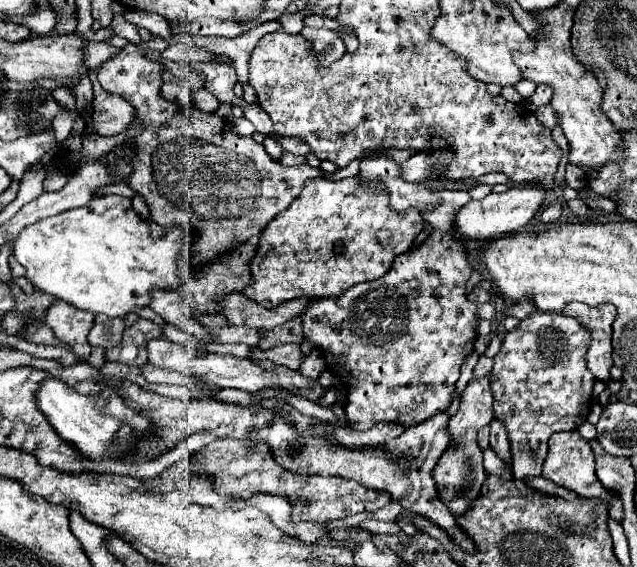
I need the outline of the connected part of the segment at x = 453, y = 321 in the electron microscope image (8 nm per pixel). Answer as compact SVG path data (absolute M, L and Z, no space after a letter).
M383 155L363 159L359 175L365 181L381 179L389 191L393 209L401 211L417 207L423 213L423 219L433 227L433 233L425 239L425 245L413 247L405 255L399 255L385 277L355 285L341 297L325 297L313 301L303 315L303 339L325 351L323 357L331 373L347 389L345 413L353 429L365 431L379 421L411 427L433 417L433 413L445 411L451 405L455 381L459 379L459 367L473 353L477 337L477 305L467 299L465 289L471 275L471 263L467 259L463 241L449 233L449 225L453 225L453 213L457 213L461 205L469 203L469 193L429 187L421 183L407 183L401 177L401 165Z

